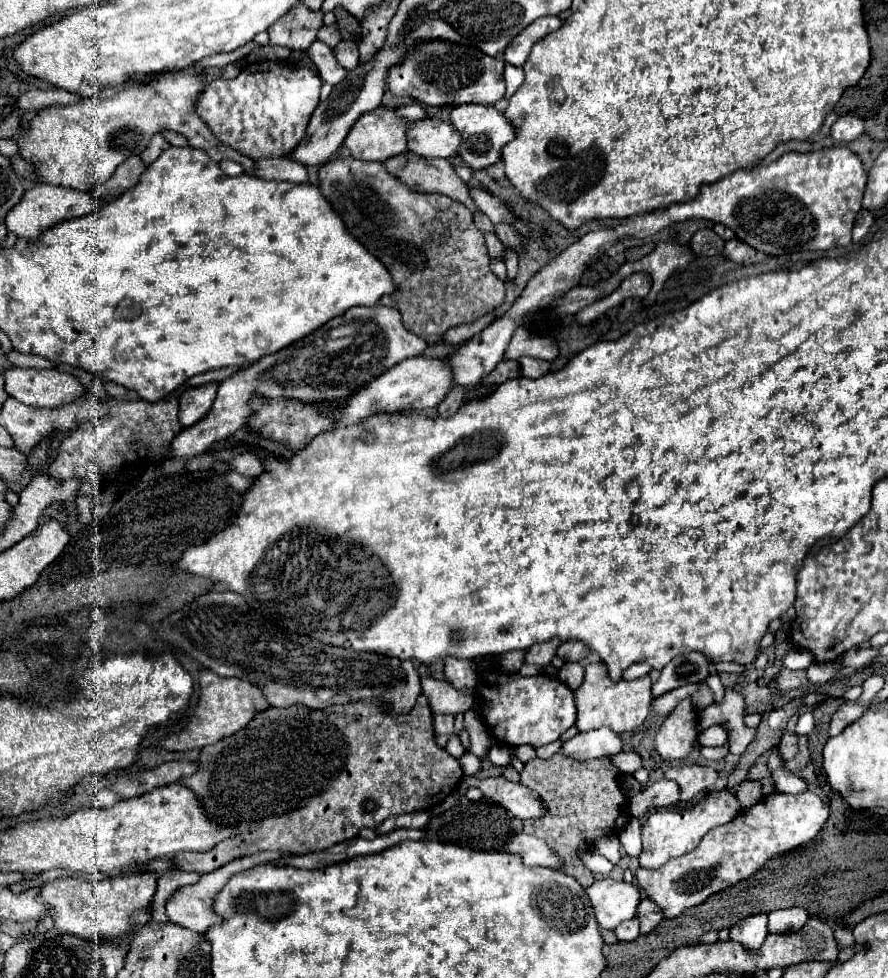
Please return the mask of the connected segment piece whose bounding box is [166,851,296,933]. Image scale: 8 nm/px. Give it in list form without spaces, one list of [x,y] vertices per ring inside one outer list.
[[[260,851],[260,853],[254,853],[254,855],[246,855],[246,857],[240,857],[240,859],[234,859],[230,863],[226,863],[224,867],[212,871],[212,873],[206,873],[200,877],[198,883],[194,885],[184,885],[184,887],[178,887],[166,901],[166,915],[170,919],[170,923],[176,923],[176,925],[182,925],[186,929],[192,929],[196,933],[204,933],[208,927],[216,925],[222,921],[220,915],[214,913],[212,909],[212,899],[216,895],[216,891],[220,891],[224,887],[224,883],[228,881],[230,875],[238,873],[238,871],[244,871],[244,869],[250,869],[250,867],[256,867],[260,863],[272,863],[272,861],[278,861],[278,859],[284,859],[284,857],[292,857],[296,853],[278,853],[278,851]]]

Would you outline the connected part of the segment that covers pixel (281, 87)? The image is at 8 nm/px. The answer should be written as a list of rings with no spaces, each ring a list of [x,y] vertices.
[[[252,61],[236,79],[214,79],[198,99],[198,111],[216,137],[236,151],[254,157],[282,157],[292,153],[304,139],[308,121],[320,103],[320,75],[310,67],[290,67],[286,61]]]

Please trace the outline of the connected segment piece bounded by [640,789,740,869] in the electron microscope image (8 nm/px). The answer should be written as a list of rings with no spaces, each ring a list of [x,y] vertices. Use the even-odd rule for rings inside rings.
[[[728,789],[710,791],[700,803],[696,803],[690,809],[684,809],[684,813],[680,813],[680,811],[656,811],[656,813],[652,813],[646,819],[644,827],[642,827],[640,865],[646,867],[646,869],[658,869],[668,859],[674,859],[674,857],[690,853],[692,849],[696,849],[700,839],[712,827],[718,827],[718,825],[724,825],[724,823],[732,821],[738,813],[740,813],[738,797],[734,793],[730,793]]]

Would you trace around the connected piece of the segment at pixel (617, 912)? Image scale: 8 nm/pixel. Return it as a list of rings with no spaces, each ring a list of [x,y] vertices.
[[[604,877],[586,887],[586,893],[592,901],[596,921],[604,929],[614,929],[626,919],[636,915],[640,903],[640,889],[634,883],[616,881],[612,877]]]

